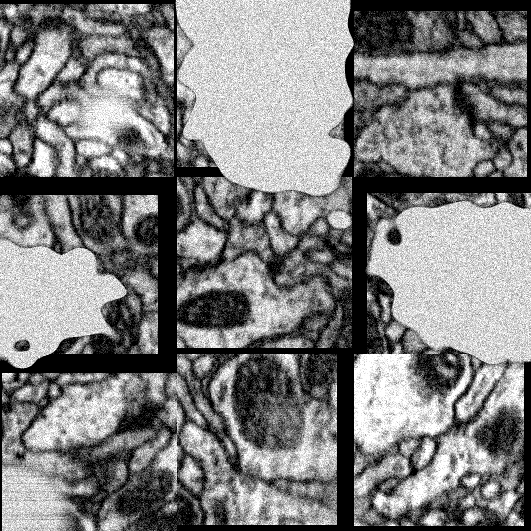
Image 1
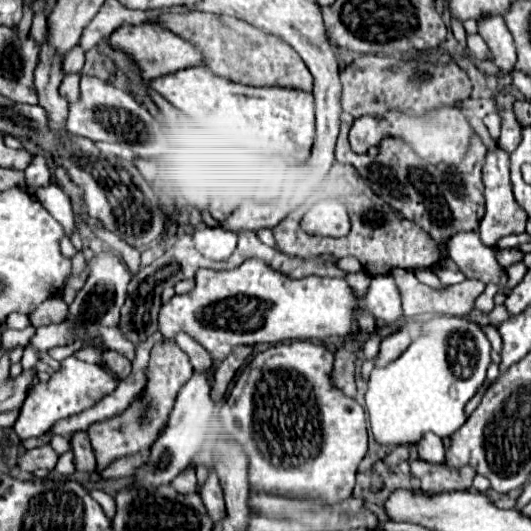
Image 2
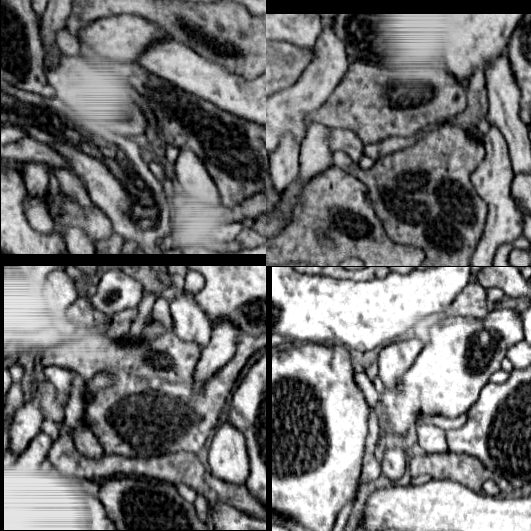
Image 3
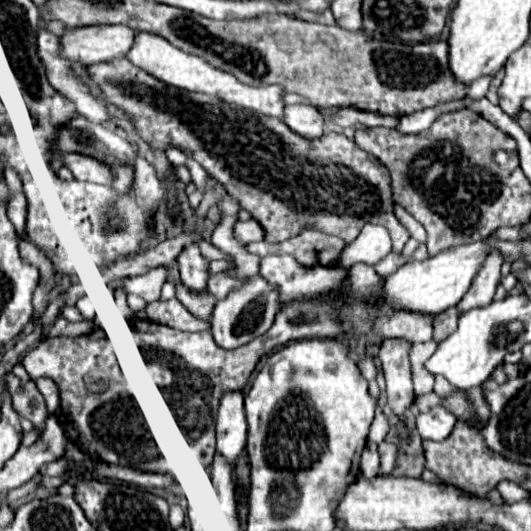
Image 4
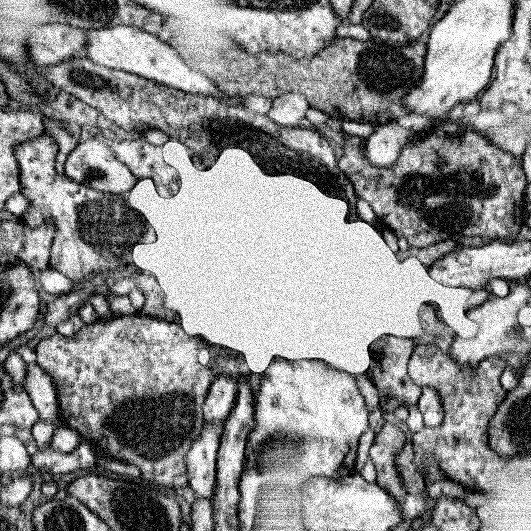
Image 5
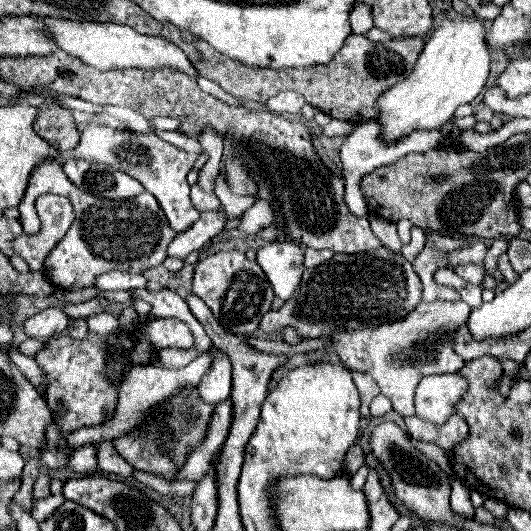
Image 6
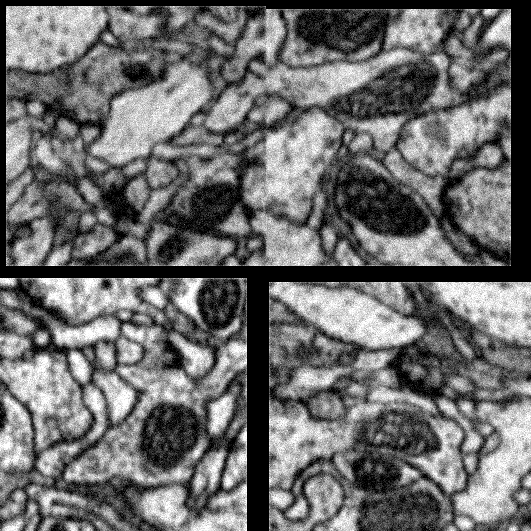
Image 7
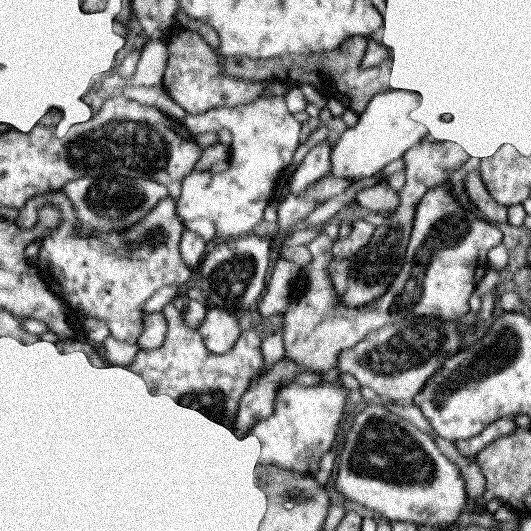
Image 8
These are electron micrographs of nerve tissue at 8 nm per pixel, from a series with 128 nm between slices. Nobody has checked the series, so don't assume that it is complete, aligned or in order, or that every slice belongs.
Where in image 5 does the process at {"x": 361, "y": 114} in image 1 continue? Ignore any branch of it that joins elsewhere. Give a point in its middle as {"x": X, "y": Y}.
{"x": 453, "y": 184}

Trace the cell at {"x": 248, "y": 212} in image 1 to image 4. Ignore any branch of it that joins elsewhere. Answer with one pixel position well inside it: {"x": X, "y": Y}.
{"x": 305, "y": 120}

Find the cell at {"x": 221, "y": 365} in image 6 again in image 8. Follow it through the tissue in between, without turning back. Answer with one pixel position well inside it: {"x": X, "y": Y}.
{"x": 220, "y": 331}

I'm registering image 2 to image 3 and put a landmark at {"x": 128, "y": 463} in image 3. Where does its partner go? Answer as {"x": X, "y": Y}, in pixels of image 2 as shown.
{"x": 125, "y": 464}

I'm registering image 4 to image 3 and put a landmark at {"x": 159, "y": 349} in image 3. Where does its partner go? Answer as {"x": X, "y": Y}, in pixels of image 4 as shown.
{"x": 164, "y": 346}

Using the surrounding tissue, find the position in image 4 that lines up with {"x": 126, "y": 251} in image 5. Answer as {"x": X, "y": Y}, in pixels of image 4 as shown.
{"x": 132, "y": 248}

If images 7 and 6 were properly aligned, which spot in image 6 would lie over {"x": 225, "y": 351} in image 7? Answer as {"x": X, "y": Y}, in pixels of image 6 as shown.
{"x": 244, "y": 339}

